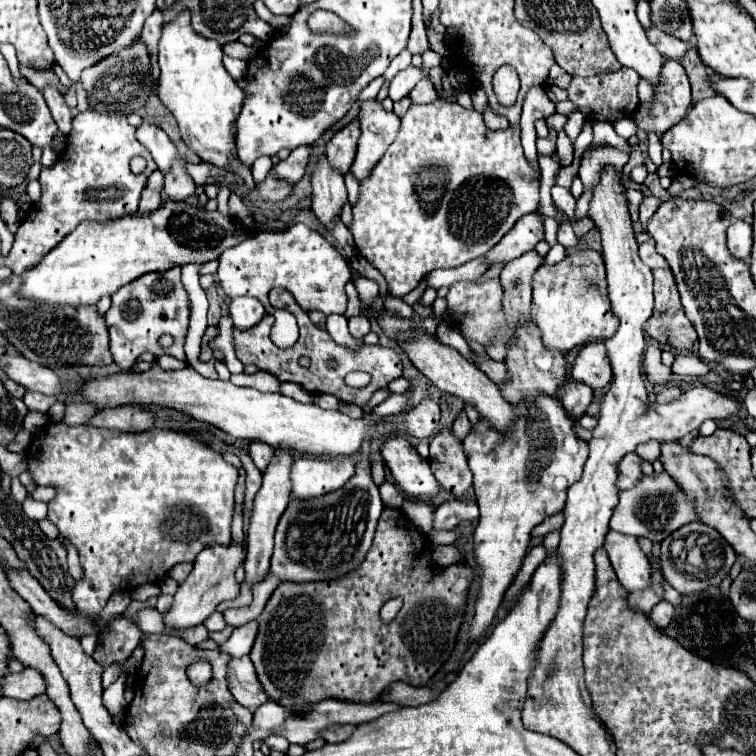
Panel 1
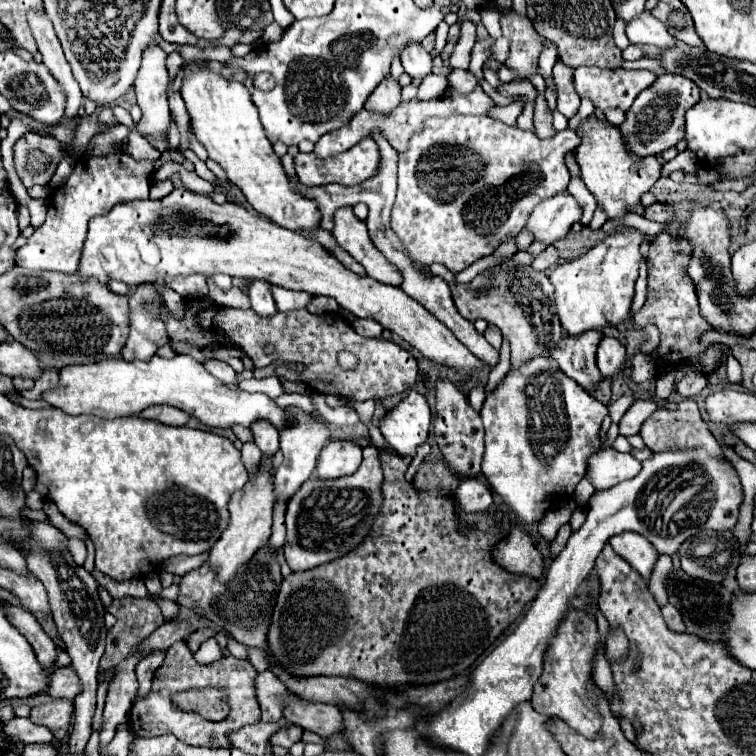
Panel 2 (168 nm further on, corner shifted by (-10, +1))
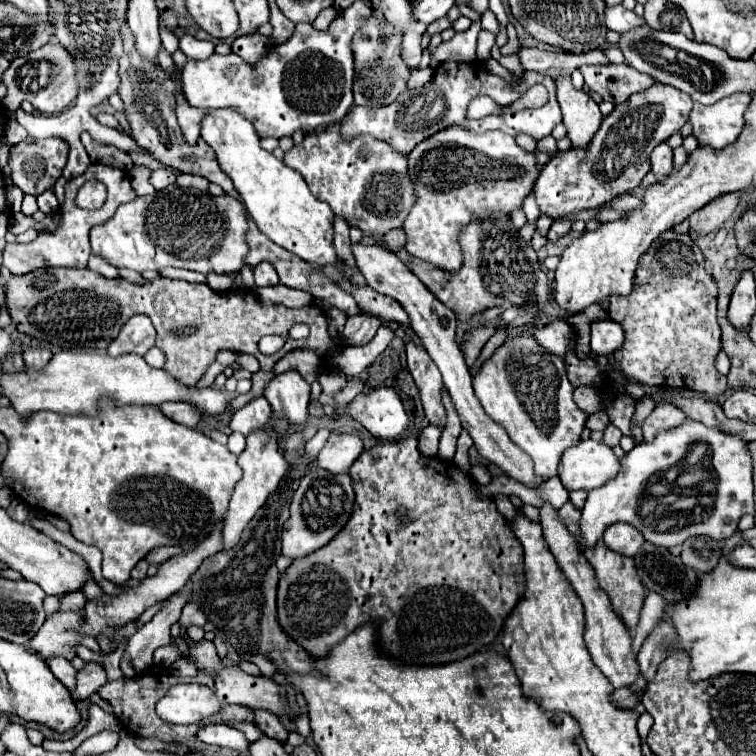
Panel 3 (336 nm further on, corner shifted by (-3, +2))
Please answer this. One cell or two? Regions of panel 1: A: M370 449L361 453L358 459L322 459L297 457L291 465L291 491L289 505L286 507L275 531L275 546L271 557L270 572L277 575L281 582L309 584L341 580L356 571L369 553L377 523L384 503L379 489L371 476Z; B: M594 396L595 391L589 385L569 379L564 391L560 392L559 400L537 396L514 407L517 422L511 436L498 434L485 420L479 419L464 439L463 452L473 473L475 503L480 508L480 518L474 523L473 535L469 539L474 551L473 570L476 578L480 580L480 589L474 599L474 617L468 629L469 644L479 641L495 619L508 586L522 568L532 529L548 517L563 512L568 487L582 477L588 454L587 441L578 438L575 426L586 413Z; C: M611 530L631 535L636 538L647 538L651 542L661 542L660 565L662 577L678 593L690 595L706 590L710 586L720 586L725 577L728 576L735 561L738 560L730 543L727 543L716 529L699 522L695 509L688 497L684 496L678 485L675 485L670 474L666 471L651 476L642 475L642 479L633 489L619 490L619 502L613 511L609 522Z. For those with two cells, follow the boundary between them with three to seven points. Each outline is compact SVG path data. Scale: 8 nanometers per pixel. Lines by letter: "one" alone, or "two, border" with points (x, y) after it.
A: two, border (356, 459), (353, 475), (341, 487), (310, 500), (295, 499), (290, 501)
B: two, border (559, 399), (569, 418), (576, 424)
C: two, border (698, 521), (692, 520), (679, 526), (661, 542)

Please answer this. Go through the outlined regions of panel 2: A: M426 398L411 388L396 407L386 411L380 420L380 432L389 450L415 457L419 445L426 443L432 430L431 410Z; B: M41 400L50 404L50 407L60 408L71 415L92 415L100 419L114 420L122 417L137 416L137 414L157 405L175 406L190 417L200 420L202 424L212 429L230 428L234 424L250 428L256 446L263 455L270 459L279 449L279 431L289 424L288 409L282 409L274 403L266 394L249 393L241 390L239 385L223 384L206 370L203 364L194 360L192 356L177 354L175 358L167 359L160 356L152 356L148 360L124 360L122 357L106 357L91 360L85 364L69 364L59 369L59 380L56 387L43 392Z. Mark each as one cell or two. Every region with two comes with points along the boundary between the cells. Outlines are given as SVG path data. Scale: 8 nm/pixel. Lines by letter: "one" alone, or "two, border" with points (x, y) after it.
A: one
B: two, border (249, 427), (256, 419), (265, 418), (279, 430)

